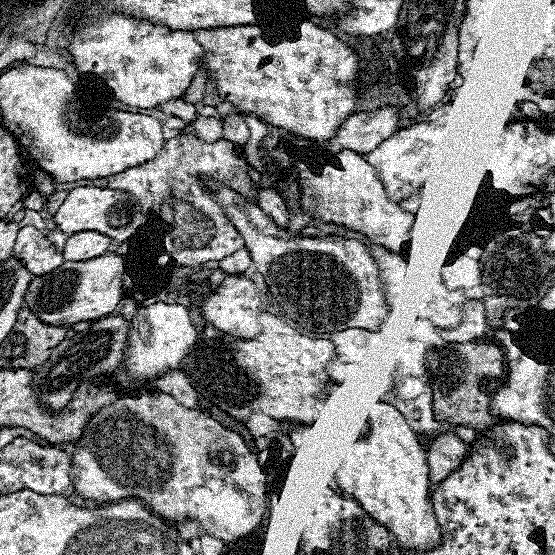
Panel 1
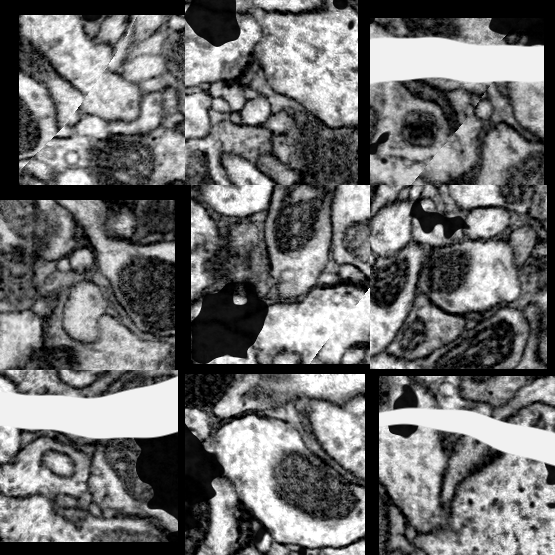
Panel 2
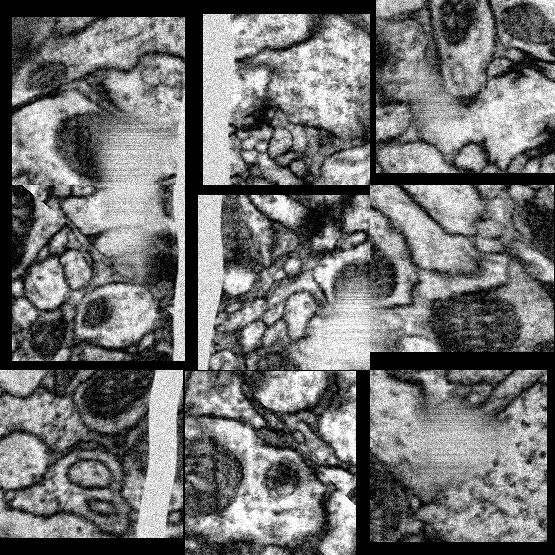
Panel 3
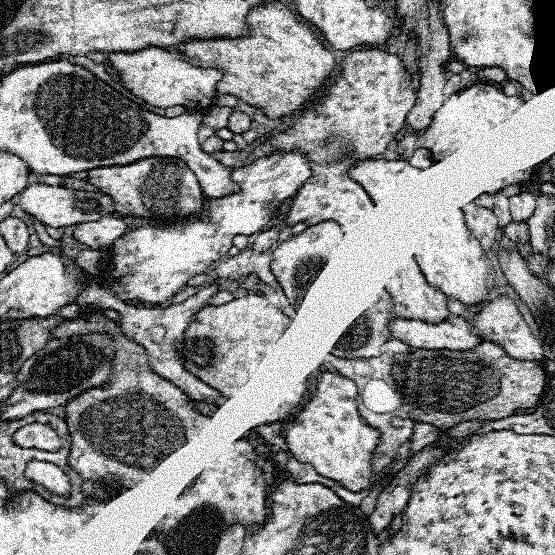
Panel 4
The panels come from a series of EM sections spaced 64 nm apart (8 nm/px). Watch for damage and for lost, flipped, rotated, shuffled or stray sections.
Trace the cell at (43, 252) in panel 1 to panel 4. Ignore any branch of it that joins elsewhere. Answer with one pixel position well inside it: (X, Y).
(16, 233)

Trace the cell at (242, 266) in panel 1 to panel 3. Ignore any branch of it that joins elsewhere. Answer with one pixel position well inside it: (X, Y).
(292, 267)

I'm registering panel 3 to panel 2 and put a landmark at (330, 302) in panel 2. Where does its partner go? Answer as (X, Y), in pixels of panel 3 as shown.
(504, 90)

